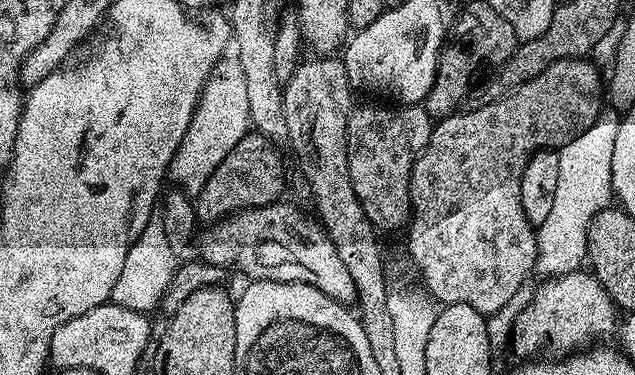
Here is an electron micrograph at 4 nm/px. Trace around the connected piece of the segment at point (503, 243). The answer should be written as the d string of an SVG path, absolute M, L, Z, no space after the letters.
M576 58L553 62L497 102L460 110L432 127L427 149L416 156L411 171L411 219L405 228L407 250L432 301L473 306L473 310L491 318L518 294L527 275L535 272L536 229L521 210L519 179L535 153L558 150L573 142L604 111L605 80L589 61Z

